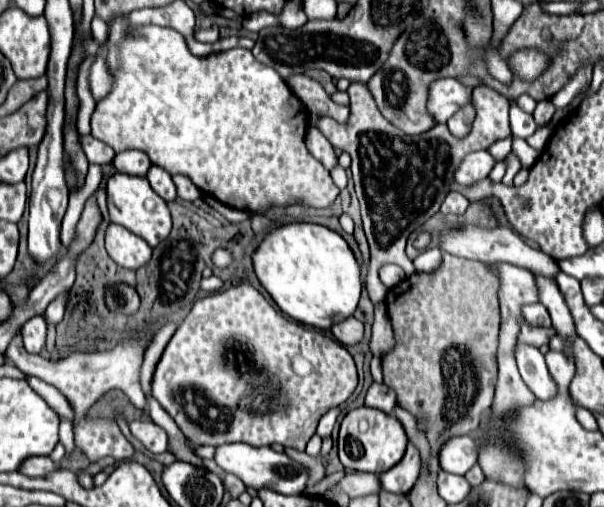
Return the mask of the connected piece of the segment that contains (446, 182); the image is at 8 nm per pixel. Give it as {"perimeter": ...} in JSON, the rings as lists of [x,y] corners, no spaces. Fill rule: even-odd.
{"perimeter":[[[351,83],[347,93],[350,98],[349,119],[341,125],[331,117],[319,117],[317,129],[327,135],[333,147],[349,153],[353,159],[351,171],[355,191],[361,203],[363,229],[371,247],[365,287],[371,301],[376,304],[384,301],[388,293],[378,276],[385,263],[399,265],[405,275],[415,271],[411,259],[405,255],[407,237],[439,211],[443,197],[451,191],[453,173],[461,159],[471,151],[487,149],[497,139],[511,135],[509,99],[487,85],[475,87],[477,117],[473,121],[473,129],[465,139],[455,139],[449,135],[445,125],[435,125],[421,135],[409,137],[379,113],[371,93],[363,84]]]}

